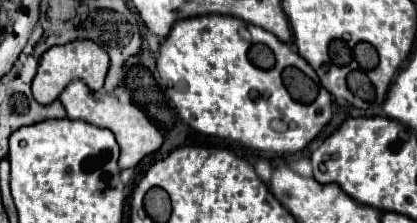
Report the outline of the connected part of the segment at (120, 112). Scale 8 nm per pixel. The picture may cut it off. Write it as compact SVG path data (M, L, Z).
M73 80L65 92L59 96L61 104L67 110L67 118L71 120L83 120L89 124L95 124L99 128L107 128L115 134L117 144L121 146L121 158L119 158L119 168L133 168L137 166L147 154L153 154L155 150L161 148L163 144L163 136L159 134L159 130L149 122L149 118L133 104L121 104L117 98L103 94L101 96L93 90L89 90L81 80Z

